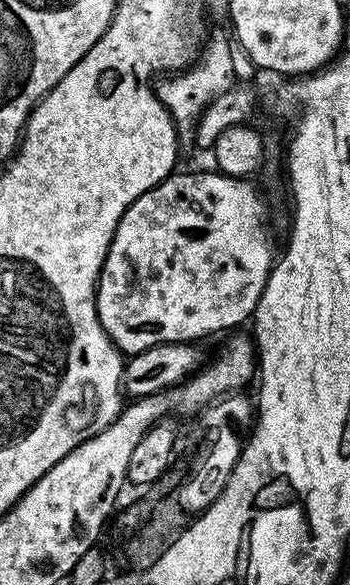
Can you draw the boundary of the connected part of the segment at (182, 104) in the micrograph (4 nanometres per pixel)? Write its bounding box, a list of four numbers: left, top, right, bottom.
[157,30,235,144]

